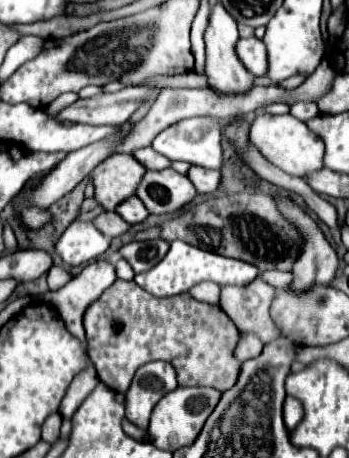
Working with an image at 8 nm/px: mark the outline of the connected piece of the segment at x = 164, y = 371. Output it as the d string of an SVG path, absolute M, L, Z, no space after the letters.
M156 360L144 364L126 392L126 418L140 428L148 428L154 406L174 388L176 370L168 362Z

